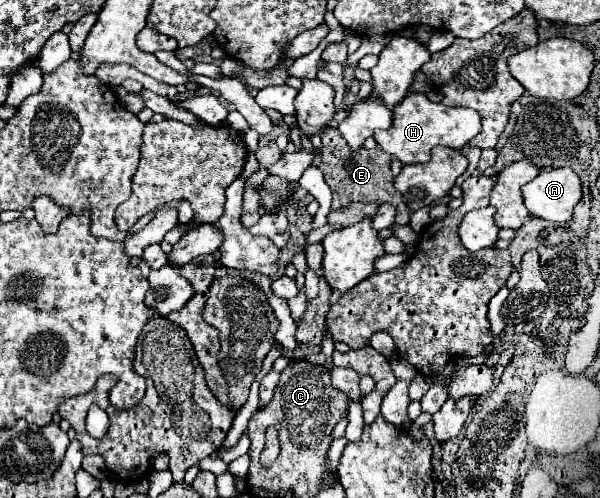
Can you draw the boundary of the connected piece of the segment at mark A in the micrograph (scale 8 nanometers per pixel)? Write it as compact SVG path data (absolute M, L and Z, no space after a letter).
M543 168L535 180L523 186L523 200L533 216L565 224L573 218L573 208L581 200L581 180L569 168Z

